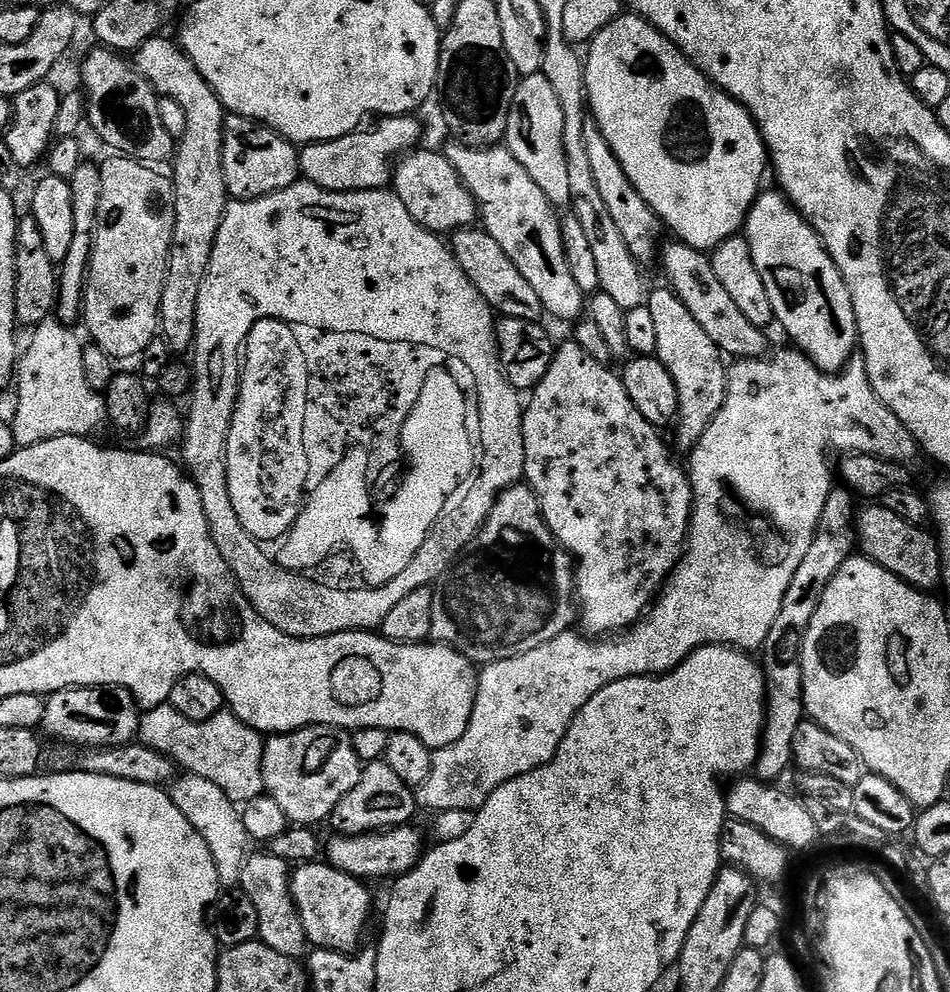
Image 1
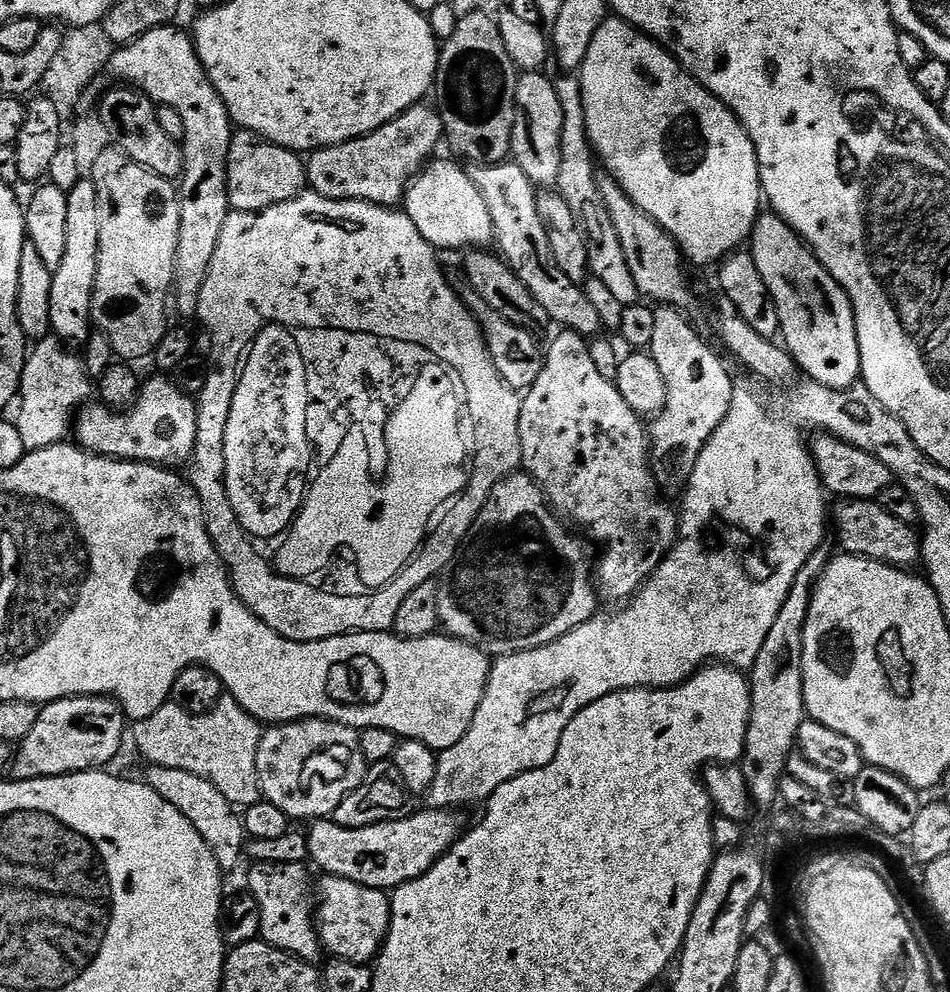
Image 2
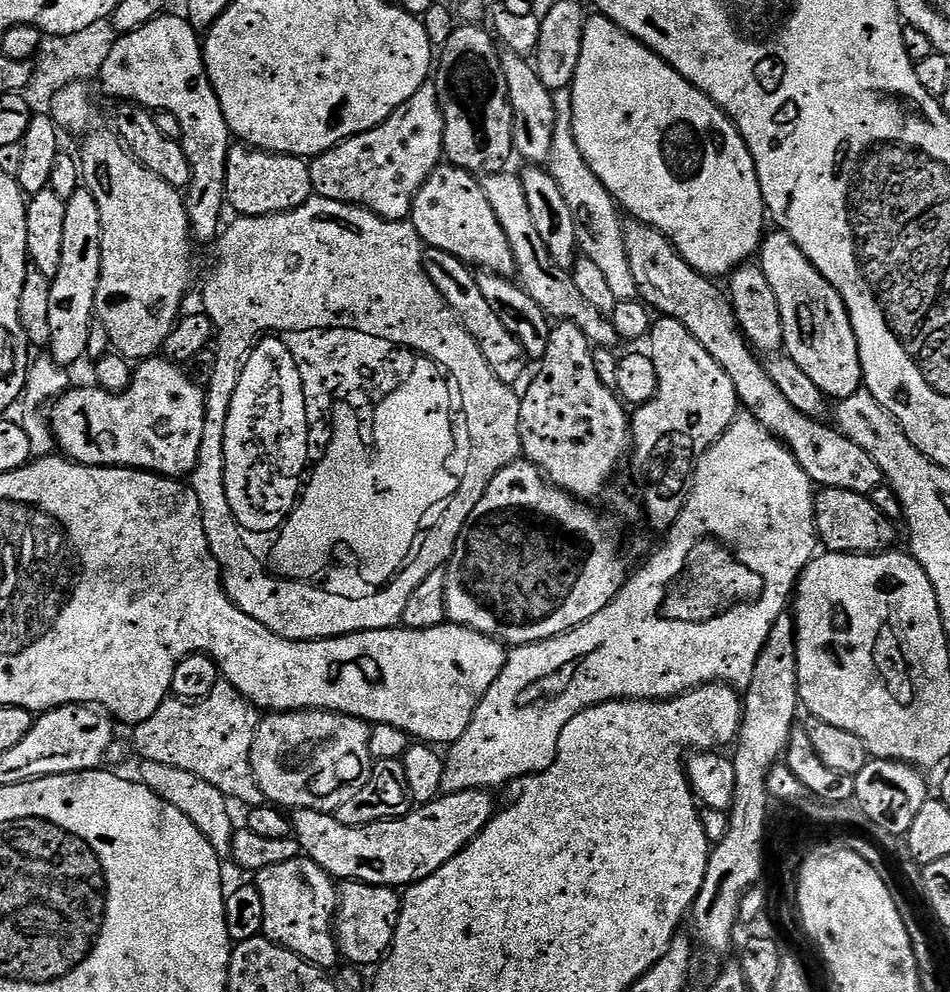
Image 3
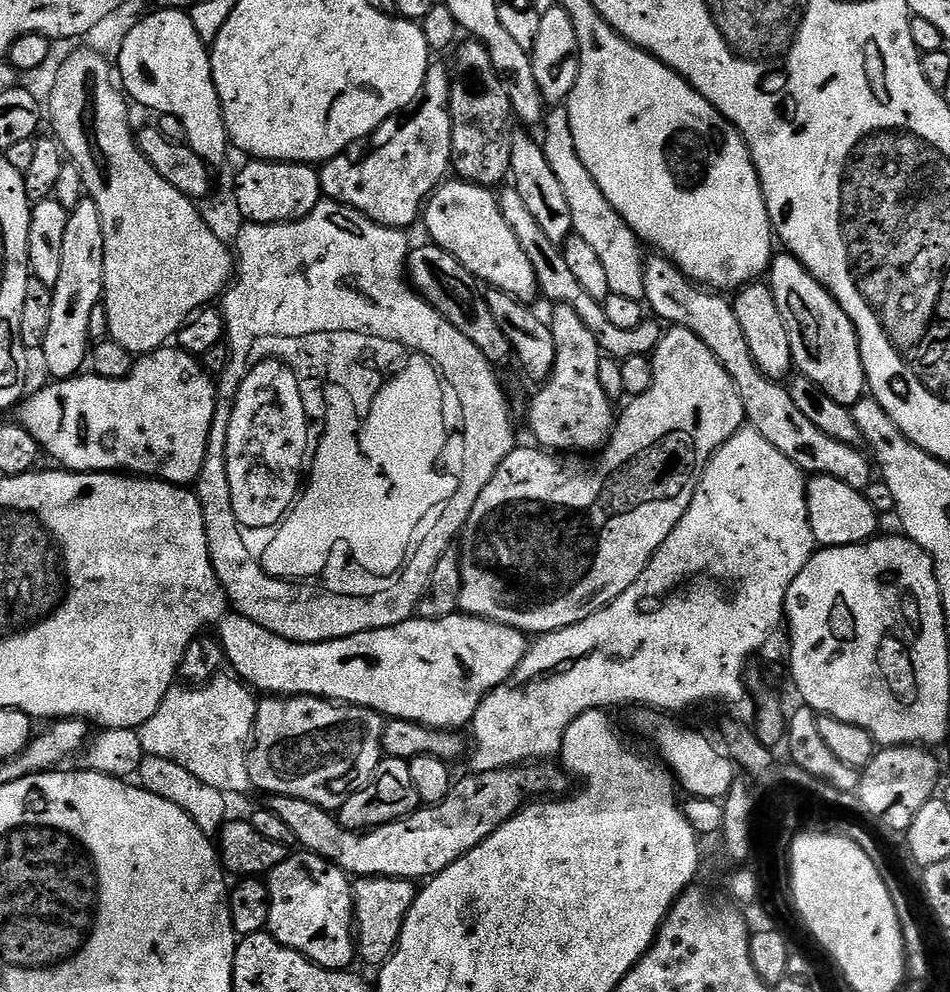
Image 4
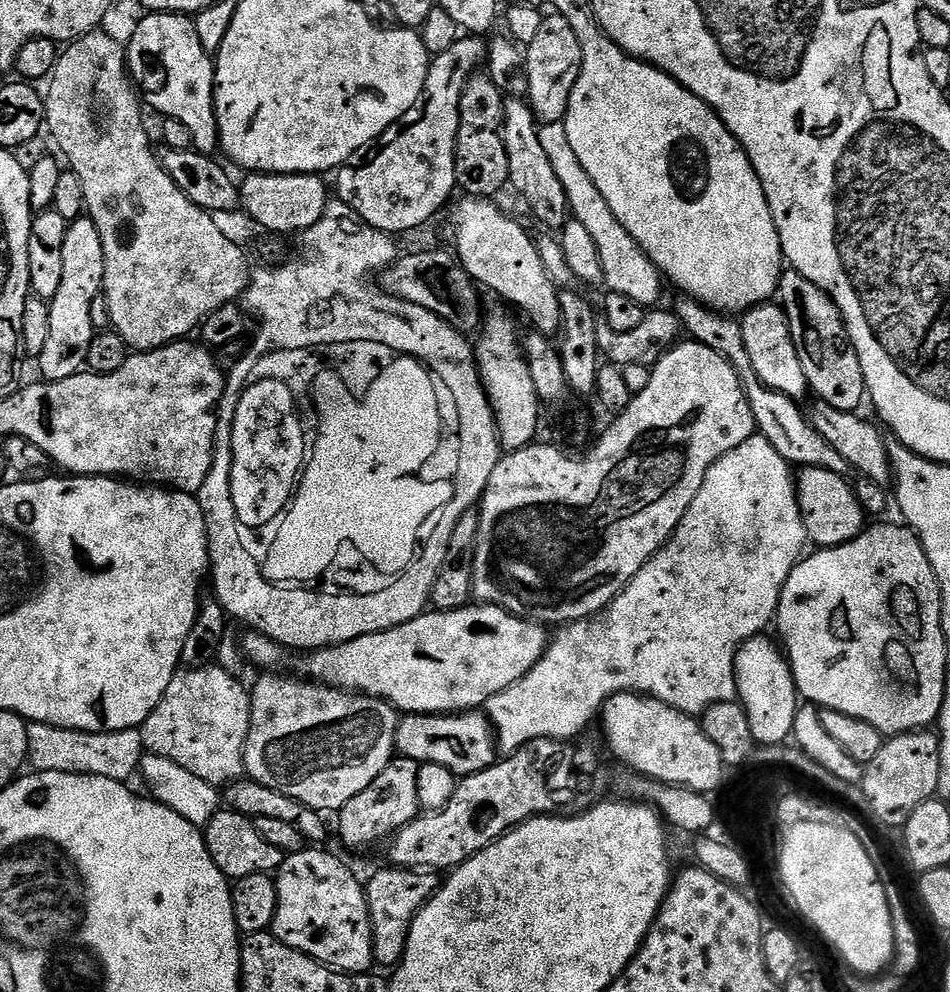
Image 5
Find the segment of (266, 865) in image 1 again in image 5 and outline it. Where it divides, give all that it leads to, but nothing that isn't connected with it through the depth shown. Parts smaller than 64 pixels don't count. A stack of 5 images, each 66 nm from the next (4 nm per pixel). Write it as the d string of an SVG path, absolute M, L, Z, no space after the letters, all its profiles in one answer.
M308 846L285 855L284 865L275 877L278 910L270 931L286 946L337 972L367 973L374 961L365 885L338 857L316 848L319 847Z

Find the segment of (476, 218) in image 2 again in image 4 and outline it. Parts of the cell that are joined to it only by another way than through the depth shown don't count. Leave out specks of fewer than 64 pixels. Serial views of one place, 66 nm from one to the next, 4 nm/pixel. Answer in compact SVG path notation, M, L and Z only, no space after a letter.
M459 178L445 179L428 197L422 213L423 224L428 231L427 239L458 258L481 285L510 294L529 306L537 303L540 287L534 266L530 258L526 258L526 250L522 250L510 222L506 222L493 189L468 184Z

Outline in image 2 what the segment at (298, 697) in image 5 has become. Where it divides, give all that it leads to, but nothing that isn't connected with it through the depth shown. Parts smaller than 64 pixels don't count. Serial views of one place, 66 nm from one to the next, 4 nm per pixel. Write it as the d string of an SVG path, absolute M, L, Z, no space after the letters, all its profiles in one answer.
M295 720L263 729L257 750L257 770L263 799L278 806L293 821L311 822L331 817L346 794L368 773L360 732L333 720Z

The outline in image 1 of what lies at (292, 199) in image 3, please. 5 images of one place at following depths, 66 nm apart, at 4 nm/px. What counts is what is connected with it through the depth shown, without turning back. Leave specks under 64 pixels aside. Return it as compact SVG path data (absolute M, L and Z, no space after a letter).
M229 115L224 126L224 141L222 142L222 170L226 178L226 190L232 200L253 200L262 198L266 194L281 192L297 183L301 179L300 175L300 153L297 145L292 141L284 139L275 134L269 135L269 140L263 136L265 133L258 130L258 125L254 120L248 120L245 116Z

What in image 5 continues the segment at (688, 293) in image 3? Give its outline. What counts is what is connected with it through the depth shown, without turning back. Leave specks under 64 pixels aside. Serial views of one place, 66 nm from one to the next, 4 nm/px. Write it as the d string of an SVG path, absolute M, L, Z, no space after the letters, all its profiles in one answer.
M680 298L674 305L674 311L680 320L681 329L691 339L702 346L710 346L714 354L722 354L732 363L750 402L750 414L754 414L757 433L763 436L767 447L778 450L785 462L797 469L817 468L830 470L843 477L849 475L846 458L842 458L842 454L838 454L838 450L834 450L834 446L830 446L830 442L826 442L822 434L818 434L818 430L814 430L814 426L808 423L805 409L786 394L771 392L760 381L758 374L754 374L754 366L750 366L750 354L746 354L746 342L742 342L742 326L739 319L713 312L711 308L705 308L703 304L691 298Z

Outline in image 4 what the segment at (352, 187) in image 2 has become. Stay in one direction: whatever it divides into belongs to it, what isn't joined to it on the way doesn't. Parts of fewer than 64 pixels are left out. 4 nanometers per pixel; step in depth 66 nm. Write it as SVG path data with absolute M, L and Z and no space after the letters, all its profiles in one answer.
M433 63L424 79L424 89L410 108L382 122L369 139L353 144L322 165L321 193L358 210L373 224L408 230L421 219L428 197L444 183L452 166L451 93L449 69Z

